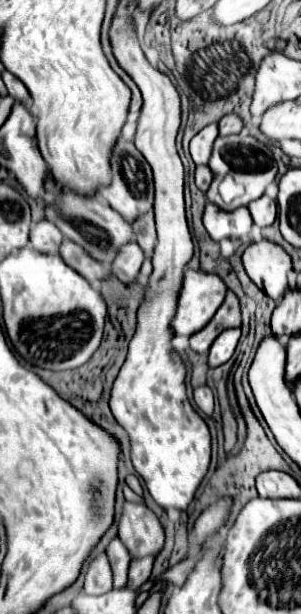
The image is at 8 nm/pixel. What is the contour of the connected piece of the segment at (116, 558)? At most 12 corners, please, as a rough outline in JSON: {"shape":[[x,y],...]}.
{"shape":[[115,538],[107,548],[113,588],[127,584],[131,556]]}

